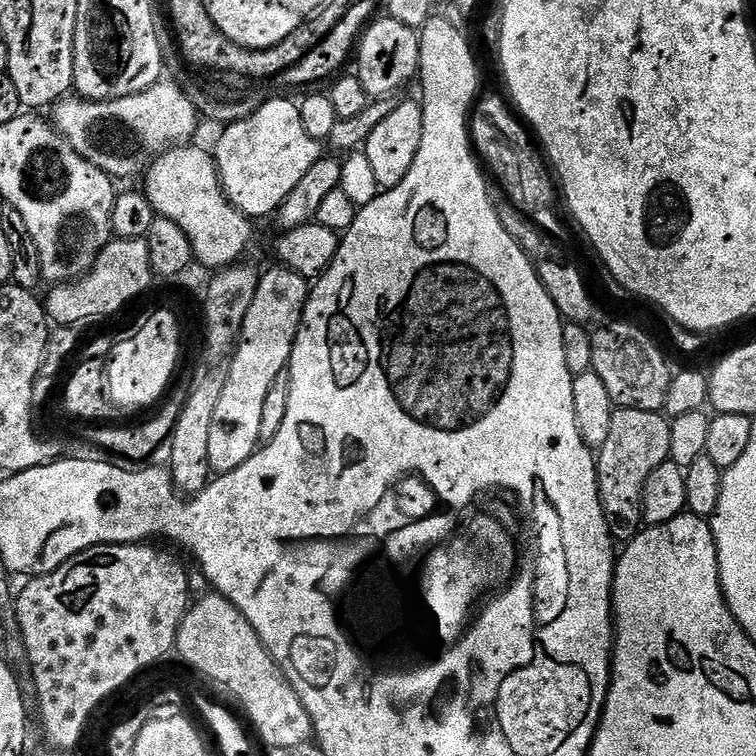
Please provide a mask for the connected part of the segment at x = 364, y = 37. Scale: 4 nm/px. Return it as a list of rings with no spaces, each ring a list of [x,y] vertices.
[[[389,18],[375,19],[364,29],[358,41],[358,56],[359,52],[358,75],[369,97],[391,97],[391,92],[399,84],[408,84],[421,75],[420,34],[413,25]]]

